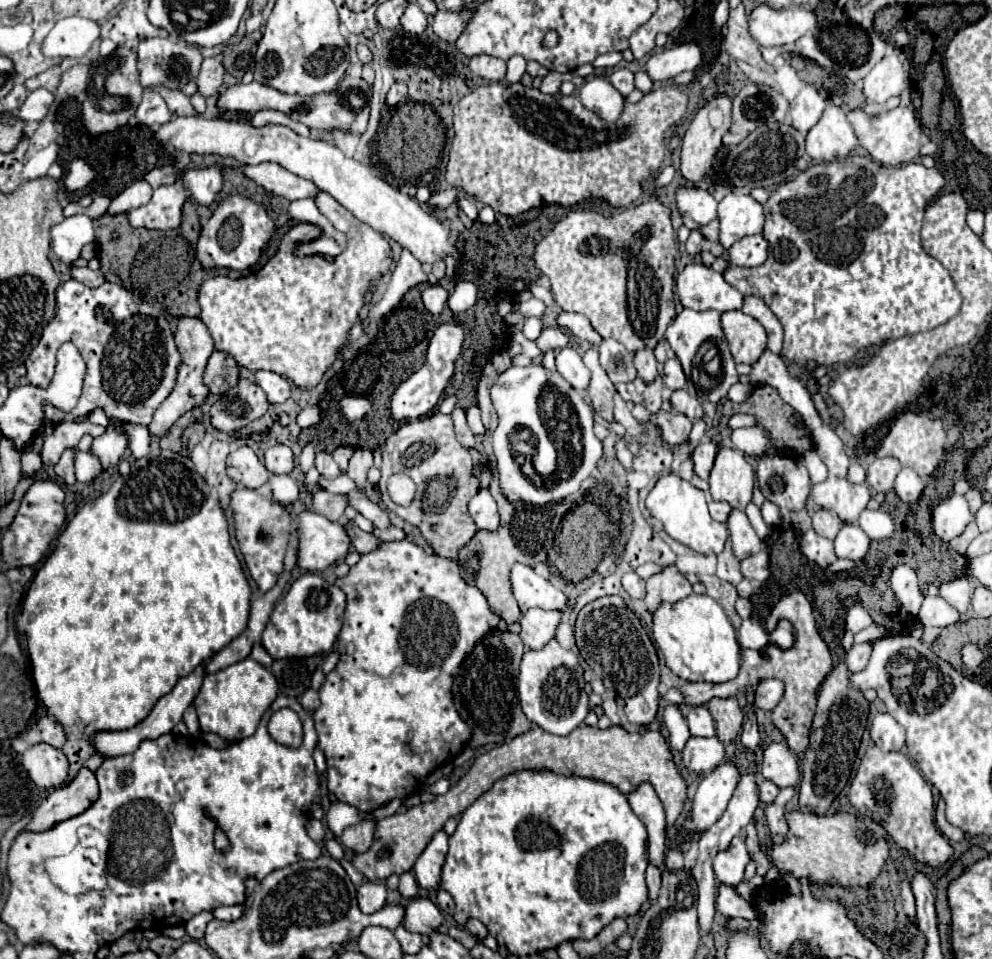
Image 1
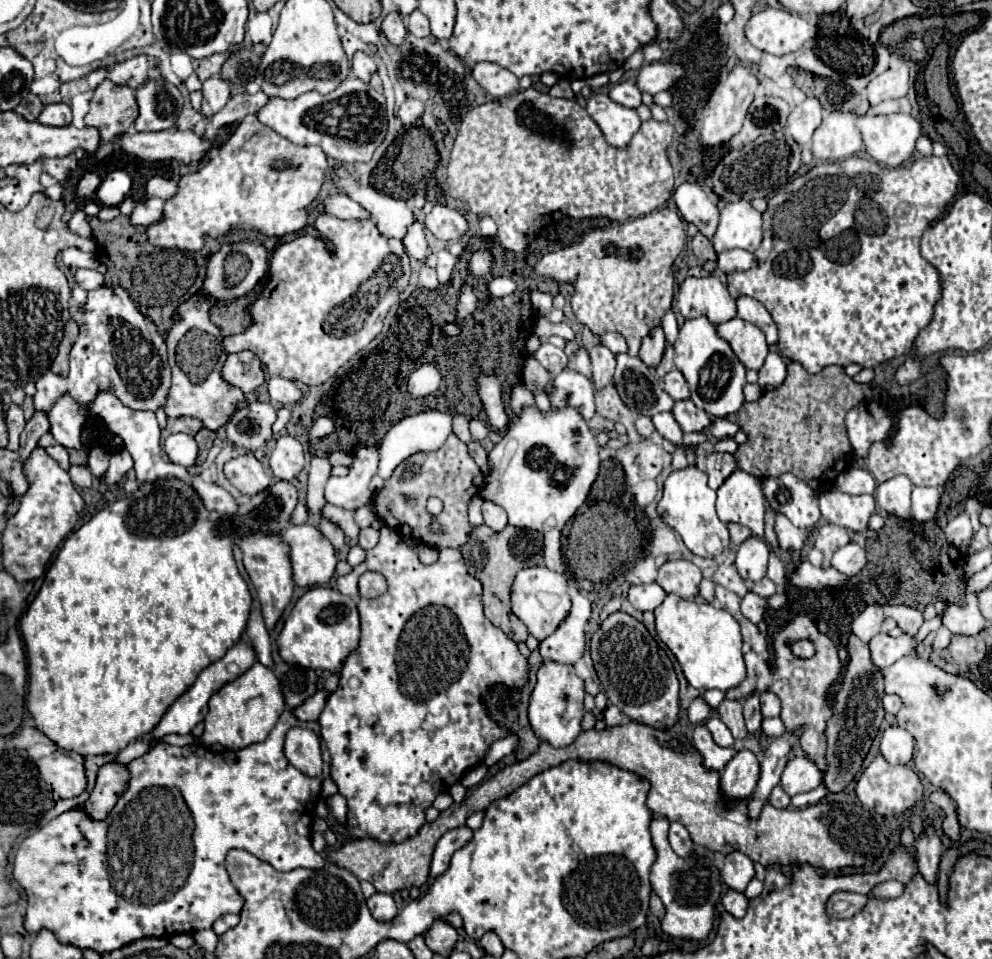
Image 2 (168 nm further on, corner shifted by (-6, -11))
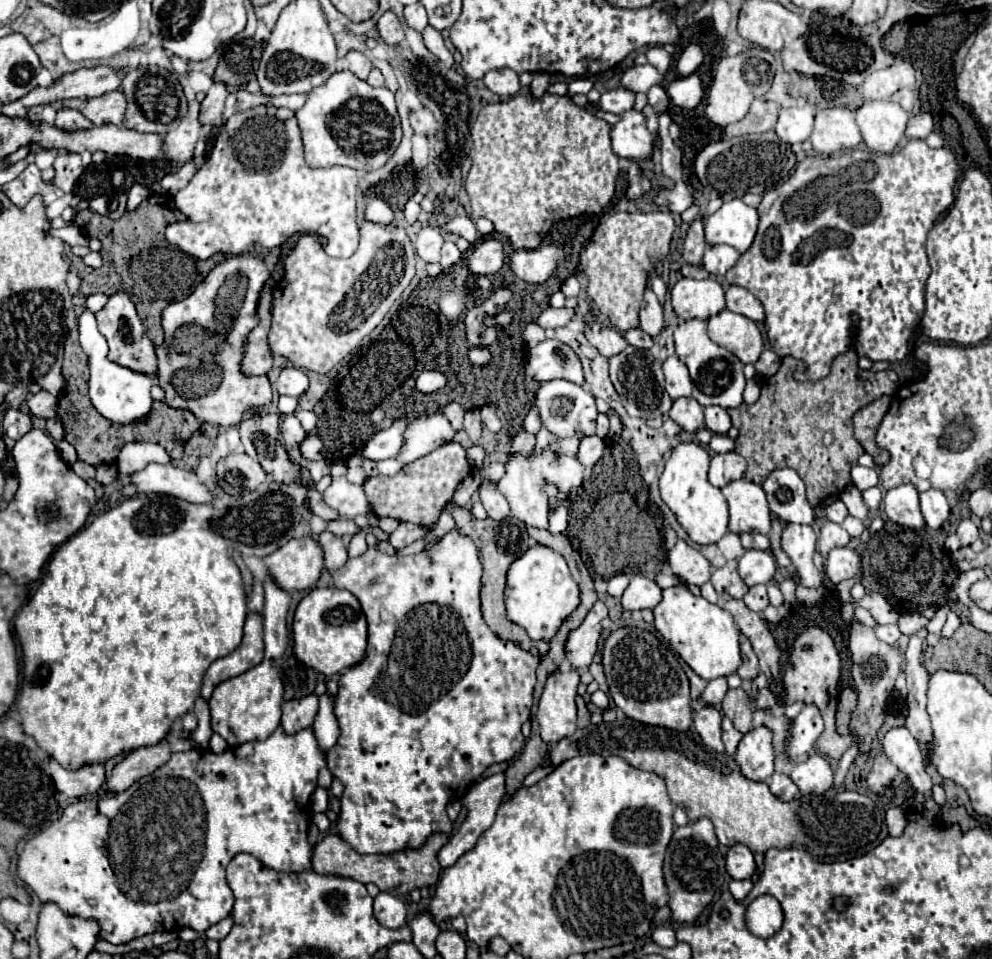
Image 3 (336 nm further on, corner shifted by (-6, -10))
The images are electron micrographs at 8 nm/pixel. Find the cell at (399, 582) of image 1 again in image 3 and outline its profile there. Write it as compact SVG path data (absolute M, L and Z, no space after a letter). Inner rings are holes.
M456 529L450 531L446 537L442 537L434 547L430 547L430 551L422 551L416 555L398 557L398 555L386 555L376 547L368 547L364 555L348 559L338 571L332 573L334 587L348 589L360 601L368 621L366 657L354 667L346 669L338 681L340 689L334 699L334 715L338 719L340 737L336 745L328 751L328 769L334 777L338 777L344 783L344 793L340 799L338 833L356 851L362 853L402 851L410 847L420 847L422 839L426 839L426 835L432 835L434 831L452 831L452 821L446 815L446 803L462 799L468 787L476 783L476 779L482 775L486 767L490 767L492 763L502 763L512 759L524 745L520 727L530 717L538 657L532 657L528 651L516 647L510 641L502 641L484 623L480 613L480 577L482 577L482 565L476 553L476 545L472 543L472 539L462 537Z

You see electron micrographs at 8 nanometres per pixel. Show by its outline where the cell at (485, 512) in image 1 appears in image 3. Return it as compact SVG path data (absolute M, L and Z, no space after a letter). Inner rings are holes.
M482 483L480 485L480 501L482 501L488 517L494 521L502 521L504 517L510 515L510 507L494 483Z

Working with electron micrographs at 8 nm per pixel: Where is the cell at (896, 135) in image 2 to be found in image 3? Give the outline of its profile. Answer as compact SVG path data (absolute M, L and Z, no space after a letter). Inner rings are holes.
M868 101L856 111L856 123L868 149L872 153L888 155L904 137L910 113L906 113L898 103Z

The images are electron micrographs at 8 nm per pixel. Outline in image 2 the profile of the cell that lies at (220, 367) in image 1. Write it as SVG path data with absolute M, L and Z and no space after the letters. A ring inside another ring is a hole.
M252 352L228 354L228 360L222 368L222 376L232 386L238 386L244 394L256 390L266 380L262 362Z

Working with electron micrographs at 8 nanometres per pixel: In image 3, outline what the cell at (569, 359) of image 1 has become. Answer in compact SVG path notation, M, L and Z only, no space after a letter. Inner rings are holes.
M554 379L546 381L540 385L536 393L536 405L540 409L540 417L546 429L556 433L558 437L572 437L574 433L582 431L586 435L594 435L596 429L596 399L590 391L586 391L582 385L564 381L564 379Z

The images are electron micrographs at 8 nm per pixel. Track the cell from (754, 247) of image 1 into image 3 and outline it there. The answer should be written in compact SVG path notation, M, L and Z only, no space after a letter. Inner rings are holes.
M712 245L702 259L702 265L712 275L724 275L740 259L740 253L730 245Z

